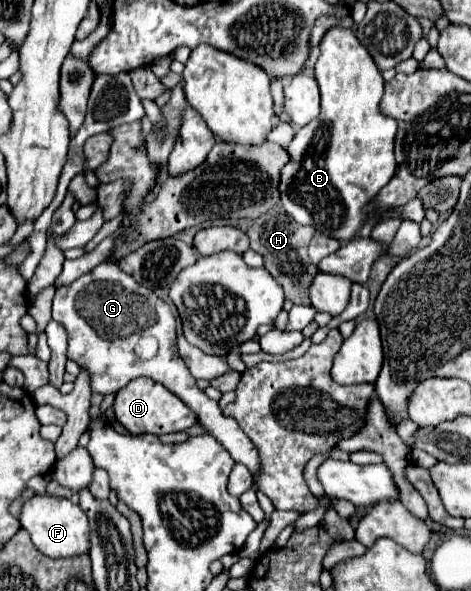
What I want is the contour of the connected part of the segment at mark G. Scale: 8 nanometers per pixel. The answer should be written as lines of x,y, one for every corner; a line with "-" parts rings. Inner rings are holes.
105,261
75,283
55,291
53,319
67,331
67,358
77,361
89,371
91,387
95,393
101,393
101,381
107,395
117,393
137,377
151,377
153,381
173,391
179,399
183,399
197,413
199,423
207,429
207,433
219,439
219,443
223,443
223,447
237,463
243,463
253,477
259,473
261,465
249,437
235,425
235,419
223,417
219,405
197,387
195,379
187,371
183,359
177,353
175,317
169,305
163,303
151,289
135,283
131,275
-
149,337
151,343
157,345
157,351
145,359
141,355
141,345

